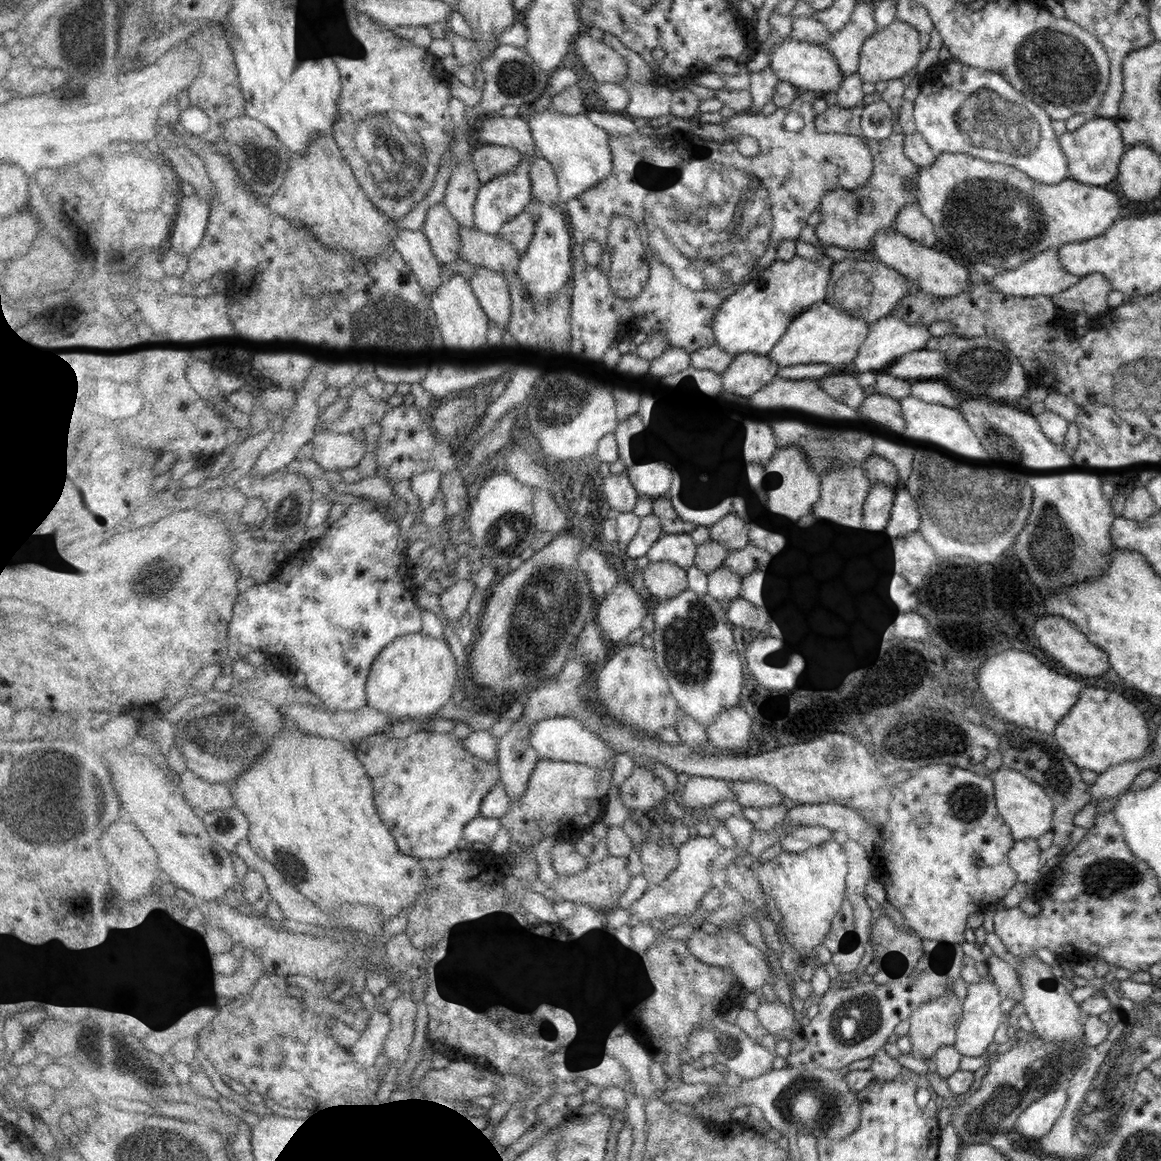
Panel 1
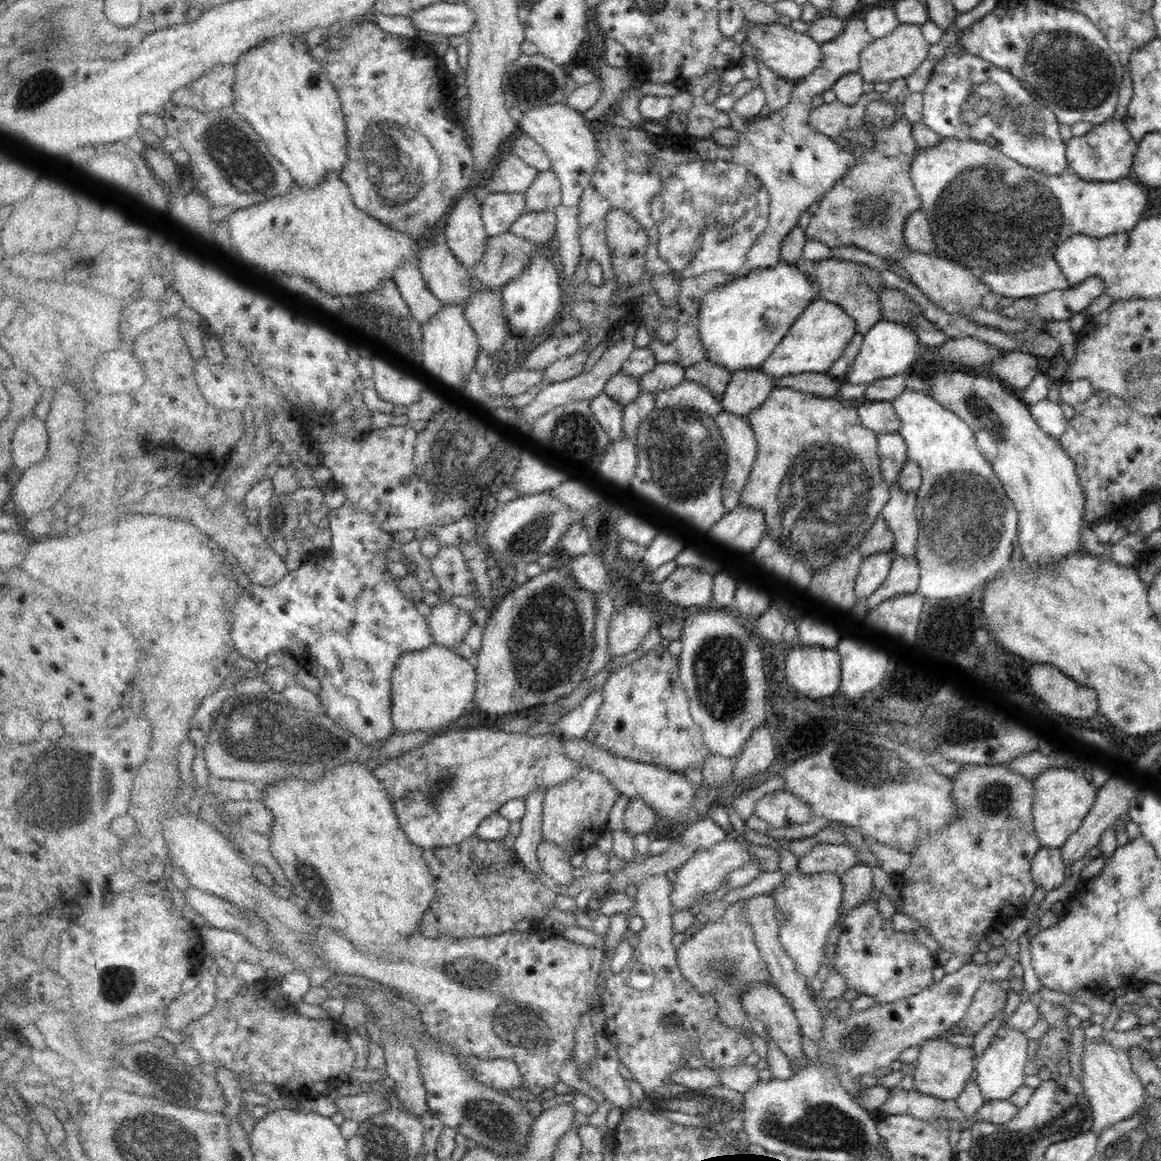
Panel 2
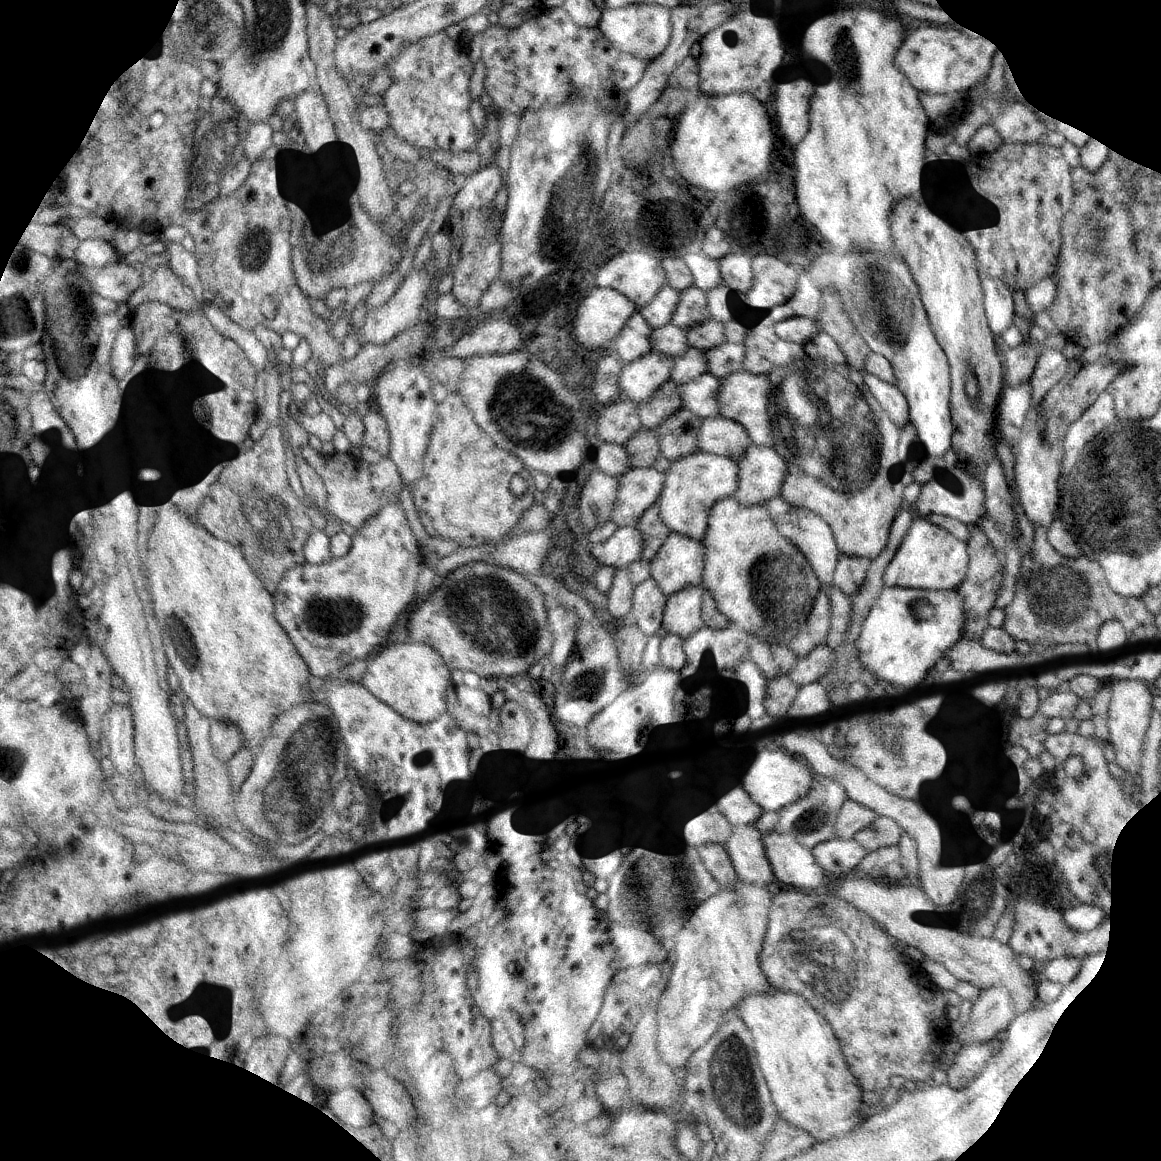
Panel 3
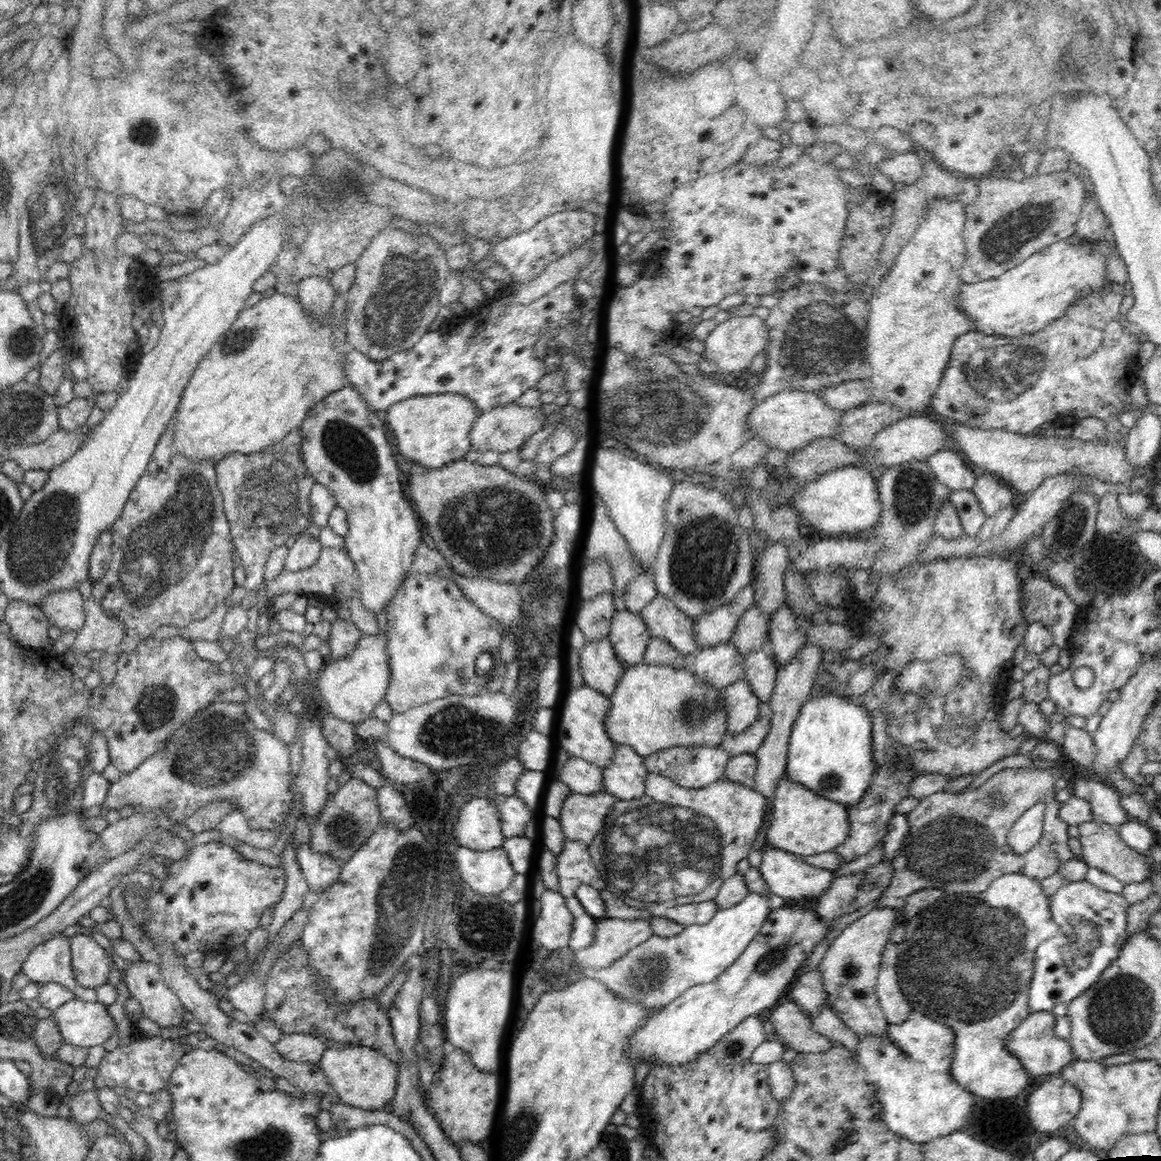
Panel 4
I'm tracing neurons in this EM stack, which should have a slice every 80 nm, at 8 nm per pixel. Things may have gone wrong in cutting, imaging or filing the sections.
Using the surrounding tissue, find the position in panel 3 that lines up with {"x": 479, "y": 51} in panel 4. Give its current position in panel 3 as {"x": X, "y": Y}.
{"x": 191, "y": 968}

